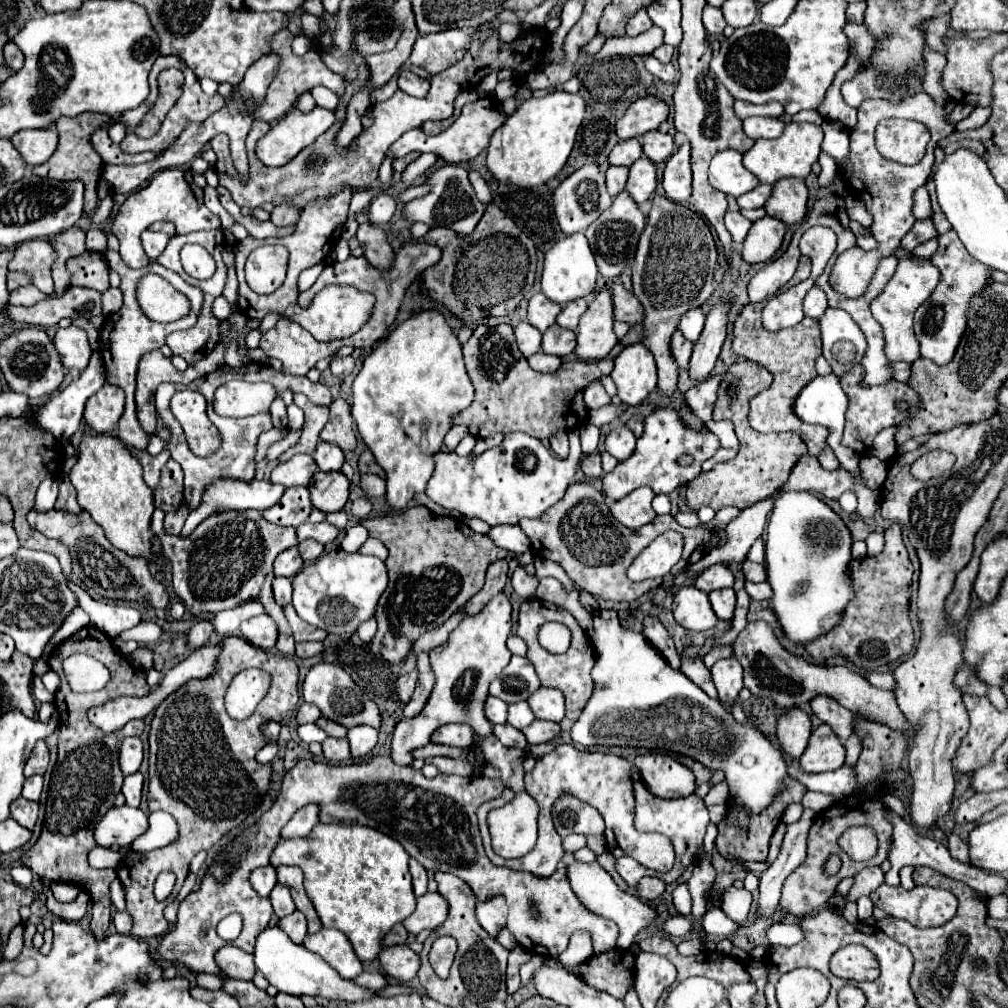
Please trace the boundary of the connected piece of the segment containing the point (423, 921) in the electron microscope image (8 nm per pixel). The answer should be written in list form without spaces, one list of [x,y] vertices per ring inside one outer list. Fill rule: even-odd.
[[[425,893],[417,897],[417,909],[409,915],[403,925],[409,935],[417,935],[423,929],[435,929],[447,919],[447,903],[439,893]]]

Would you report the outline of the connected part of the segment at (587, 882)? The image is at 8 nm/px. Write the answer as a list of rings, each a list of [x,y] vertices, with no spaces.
[[[565,857],[563,865],[567,867],[567,877],[569,877],[571,889],[575,891],[579,903],[583,903],[583,907],[587,907],[587,911],[591,911],[593,915],[603,915],[605,919],[611,919],[617,923],[621,931],[623,949],[627,949],[633,943],[633,937],[655,919],[655,911],[647,903],[633,897],[631,893],[621,891],[617,883],[613,881],[613,877],[599,863],[585,863],[575,857]]]

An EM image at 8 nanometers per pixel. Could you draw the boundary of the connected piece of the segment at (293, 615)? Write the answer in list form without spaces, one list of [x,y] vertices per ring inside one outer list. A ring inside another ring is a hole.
[[[287,605],[283,611],[285,611],[285,617],[291,625],[291,631],[293,631],[293,637],[295,637],[297,643],[299,641],[323,641],[327,637],[327,631],[323,631],[319,627],[313,627],[309,623],[305,623],[303,619],[299,619],[293,605]]]

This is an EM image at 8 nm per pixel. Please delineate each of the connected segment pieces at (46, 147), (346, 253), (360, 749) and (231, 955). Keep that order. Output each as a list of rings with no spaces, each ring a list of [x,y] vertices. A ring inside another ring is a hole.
[[[27,129],[11,137],[11,143],[21,153],[27,165],[45,163],[57,149],[57,131],[53,129]]]
[[[340,238],[339,241],[333,248],[333,252],[335,255],[335,260],[338,262],[342,262],[346,260],[350,256],[350,247],[347,240],[344,238]]]
[[[367,725],[351,727],[347,739],[351,743],[351,755],[353,757],[361,757],[361,755],[367,755],[375,747],[377,731],[373,727],[367,727]]]
[[[225,945],[217,951],[215,961],[219,963],[219,967],[233,979],[245,979],[251,981],[255,975],[255,963],[253,963],[253,955],[245,953],[233,945]]]

